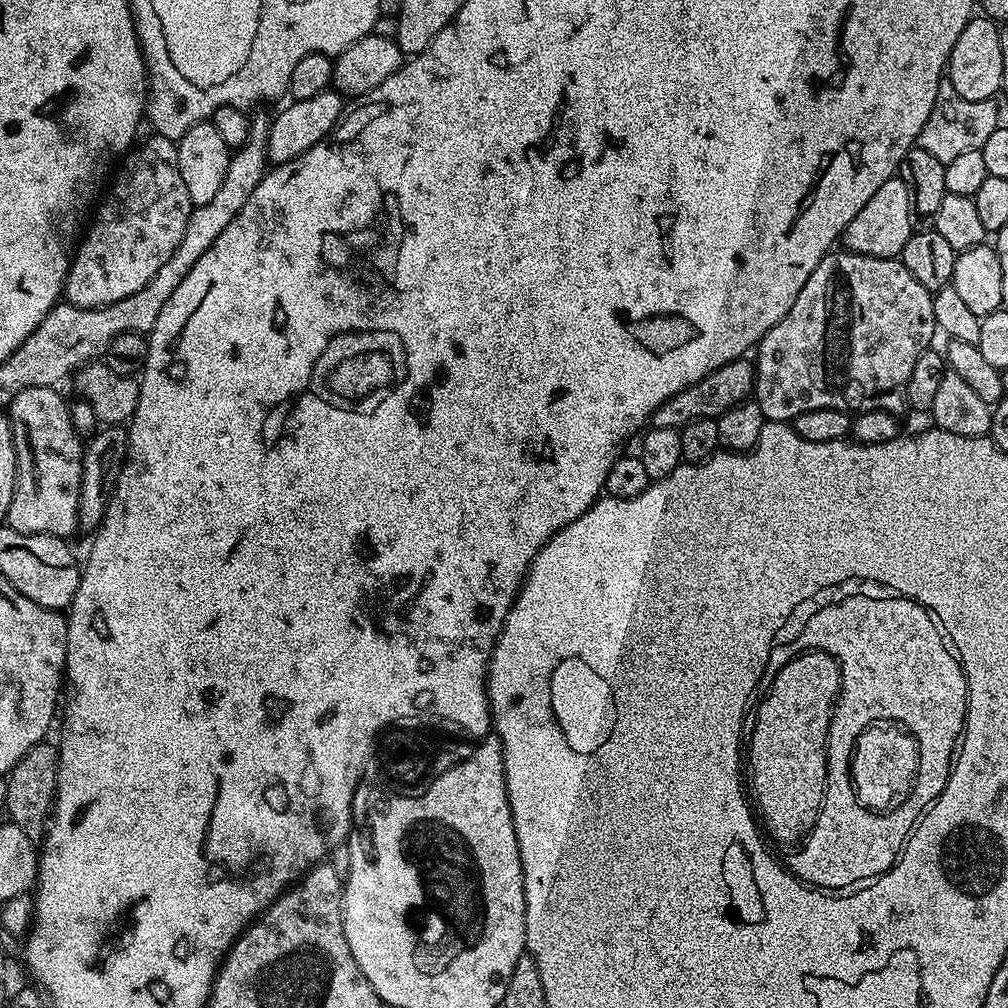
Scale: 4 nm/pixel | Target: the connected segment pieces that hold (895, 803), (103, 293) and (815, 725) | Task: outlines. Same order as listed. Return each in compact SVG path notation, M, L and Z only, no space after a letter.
M872 716L860 732L850 752L850 767L847 769L848 787L861 808L890 816L903 807L902 802L916 795L916 784L920 784L920 760L924 760L924 744L916 736L916 728L900 716Z
M162 135L141 139L119 161L68 266L63 299L79 308L101 308L138 294L166 266L186 234L194 207L178 170L177 141Z
M815 650L811 652L801 652L799 656L794 656L790 662L786 662L786 666L782 666L782 670L778 670L778 674L772 680L772 685L767 688L764 701L756 708L756 721L751 721L750 732L752 728L752 741L747 741L746 744L746 768L752 771L752 788L750 784L750 792L754 797L755 807L758 809L760 807L759 815L762 817L763 827L766 829L768 827L767 835L777 840L780 844L792 844L791 846L796 846L803 841L804 837L812 831L814 822L818 818L820 813L820 807L823 802L824 790L828 785L828 779L830 777L830 769L828 766L828 727L827 727L827 717L828 717L828 702L829 697L838 694L836 687L836 661L828 653L817 652Z

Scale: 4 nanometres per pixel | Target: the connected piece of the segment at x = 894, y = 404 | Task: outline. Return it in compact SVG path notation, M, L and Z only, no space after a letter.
M833 250L818 262L818 266L806 278L806 286L794 298L794 306L772 327L765 336L760 339L760 343L754 349L754 367L756 369L756 383L754 385L754 399L756 405L762 410L765 421L779 420L781 422L795 421L798 414L818 410L819 408L833 408L843 412L856 414L859 412L869 412L870 410L886 410L897 414L903 413L903 408L908 404L908 383L910 382L910 370L914 370L914 362L918 362L920 355L929 347L932 335L937 335L936 319L934 318L934 306L932 305L933 293L929 292L900 259L874 258L873 256L863 256L857 252L847 250Z

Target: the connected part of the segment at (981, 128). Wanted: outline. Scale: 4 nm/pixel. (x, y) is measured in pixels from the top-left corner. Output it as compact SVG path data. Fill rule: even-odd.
M948 79L941 80L934 108L926 120L926 125L923 126L917 145L944 163L953 161L966 150L980 148L1000 126L998 108L995 104L993 99L972 102L958 94L958 90L955 90L954 84Z

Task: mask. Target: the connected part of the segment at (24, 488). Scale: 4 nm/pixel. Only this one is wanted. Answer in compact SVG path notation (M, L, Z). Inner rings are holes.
M55 387L27 388L15 396L6 409L13 425L22 433L22 444L32 455L32 472L36 475L36 484L17 483L6 524L22 534L72 538L80 527L78 498L82 486L84 444L74 430L74 422L70 422L69 401L63 400L56 391Z

